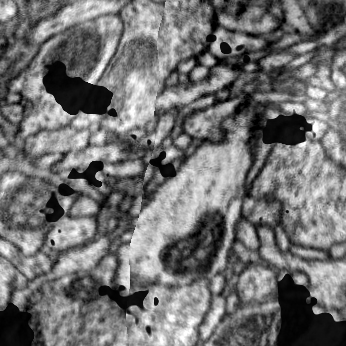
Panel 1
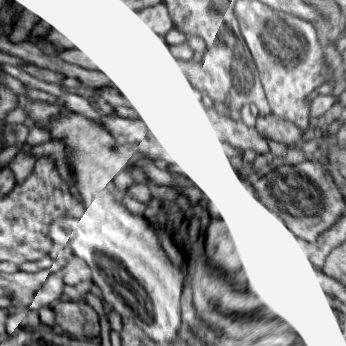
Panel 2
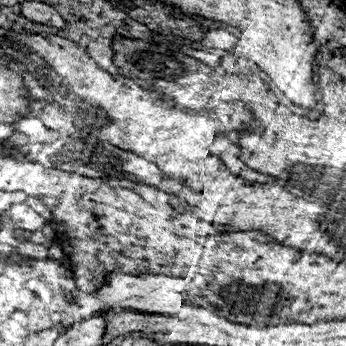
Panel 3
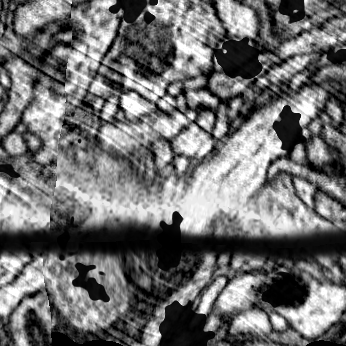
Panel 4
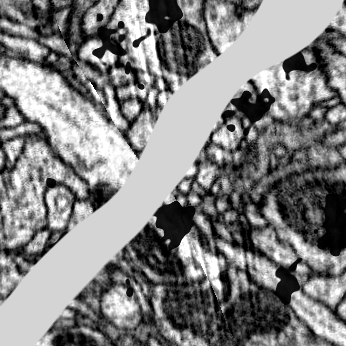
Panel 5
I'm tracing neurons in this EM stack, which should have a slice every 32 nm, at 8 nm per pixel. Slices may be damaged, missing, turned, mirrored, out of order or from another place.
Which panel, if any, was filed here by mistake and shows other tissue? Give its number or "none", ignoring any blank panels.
3

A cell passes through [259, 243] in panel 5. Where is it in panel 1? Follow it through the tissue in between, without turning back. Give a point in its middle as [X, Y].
[74, 231]

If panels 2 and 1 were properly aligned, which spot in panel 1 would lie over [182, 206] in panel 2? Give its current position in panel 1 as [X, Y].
[130, 203]

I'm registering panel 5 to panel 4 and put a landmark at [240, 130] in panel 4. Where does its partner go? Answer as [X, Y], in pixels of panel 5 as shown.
[78, 94]

